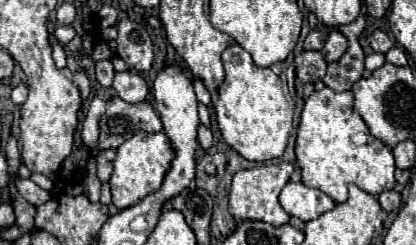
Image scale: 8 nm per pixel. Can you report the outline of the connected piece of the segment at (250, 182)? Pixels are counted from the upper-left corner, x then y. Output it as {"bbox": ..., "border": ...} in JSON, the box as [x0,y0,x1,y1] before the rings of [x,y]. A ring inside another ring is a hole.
{"bbox":[228,161,294,227],"border":[[[274,161],[248,171],[238,171],[230,187],[230,203],[228,203],[230,215],[236,221],[266,221],[266,223],[272,223],[274,227],[286,225],[290,221],[290,215],[280,207],[278,195],[282,187],[290,181],[293,172],[294,165],[286,161]]]}

